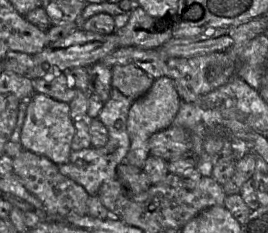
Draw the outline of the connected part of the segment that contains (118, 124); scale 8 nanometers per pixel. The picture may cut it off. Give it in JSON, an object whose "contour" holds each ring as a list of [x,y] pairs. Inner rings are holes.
{"contour":[[[112,87],[110,98],[103,105],[98,115],[108,130],[108,142],[103,147],[90,147],[80,151],[72,151],[70,161],[67,164],[58,165],[60,173],[77,184],[81,185],[90,196],[96,195],[100,186],[107,180],[117,177],[117,167],[125,162],[125,158],[130,149],[130,137],[127,128],[127,119],[132,100],[116,88]]]}

